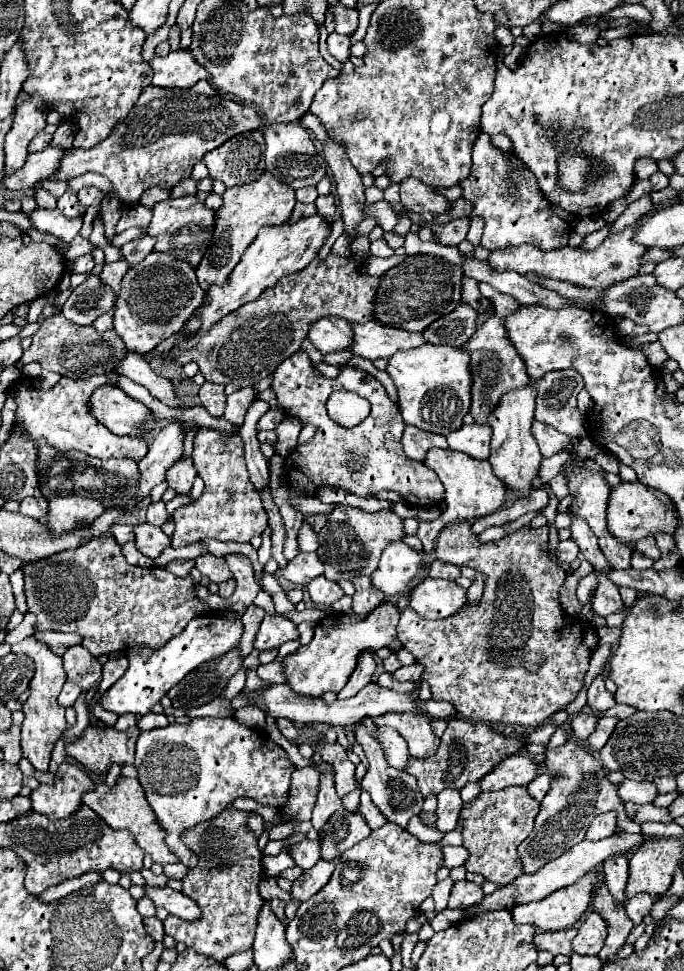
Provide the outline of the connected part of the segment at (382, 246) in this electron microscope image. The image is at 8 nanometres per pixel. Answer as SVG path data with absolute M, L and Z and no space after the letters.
M380 238L380 240L374 240L374 242L370 244L370 254L372 254L372 256L380 256L380 258L388 258L388 256L394 254L394 250L386 244L384 238Z

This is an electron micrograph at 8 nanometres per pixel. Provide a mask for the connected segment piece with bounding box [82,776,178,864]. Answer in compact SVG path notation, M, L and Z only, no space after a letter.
M104 776L96 778L96 786L92 792L86 792L82 796L82 802L86 806L90 806L112 830L128 830L134 840L138 842L138 846L152 856L154 862L158 864L166 864L166 862L178 862L178 858L166 848L164 844L164 830L158 826L158 822L154 822L154 812L150 810L146 798L144 798L144 790L140 786L140 782L136 778L126 778L126 776L118 776L114 786L108 786Z

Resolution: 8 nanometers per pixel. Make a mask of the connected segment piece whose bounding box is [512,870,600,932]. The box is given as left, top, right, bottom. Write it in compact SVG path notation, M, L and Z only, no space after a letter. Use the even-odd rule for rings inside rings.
M590 870L578 882L574 882L574 884L562 888L562 890L556 890L548 898L542 898L542 902L528 902L528 904L522 904L522 906L514 906L512 918L514 918L516 924L536 924L538 930L546 930L546 932L570 928L588 910L588 906L592 902L592 894L598 886L598 878L600 878L600 874L596 870Z

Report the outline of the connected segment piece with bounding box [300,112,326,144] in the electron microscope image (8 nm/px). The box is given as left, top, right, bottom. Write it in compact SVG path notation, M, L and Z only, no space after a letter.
M306 112L306 114L300 118L300 124L302 124L308 132L312 132L314 138L316 138L320 144L324 144L324 140L326 140L326 136L324 136L324 126L322 126L322 122L320 122L312 112Z

